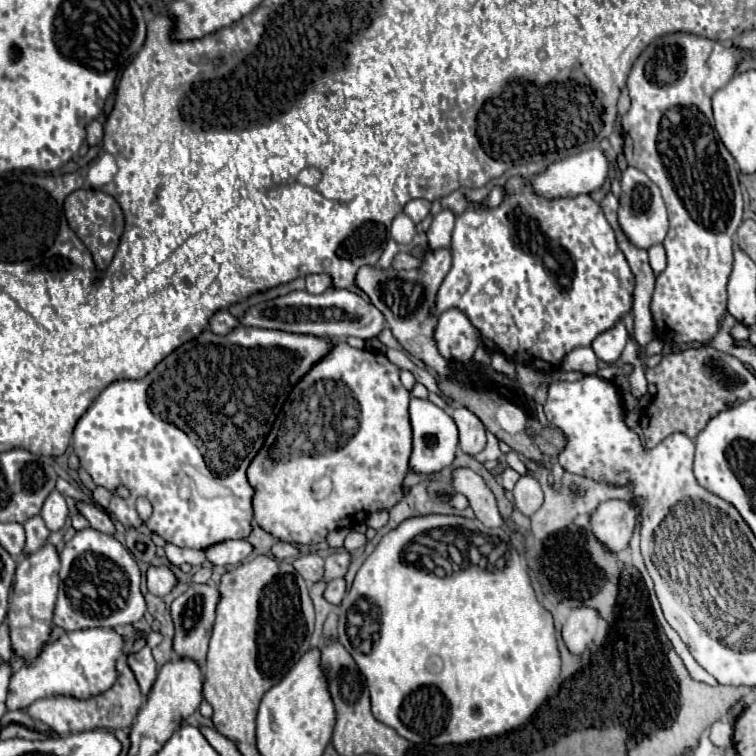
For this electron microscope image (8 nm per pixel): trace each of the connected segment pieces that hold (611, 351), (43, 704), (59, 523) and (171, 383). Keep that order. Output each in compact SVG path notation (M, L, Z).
M620 321L618 325L614 325L614 329L598 335L594 341L592 341L592 349L596 353L596 357L604 363L614 363L620 359L622 351L624 351L624 345L628 341L628 333L624 329L624 323Z
M126 655L118 657L116 661L116 681L114 685L90 699L78 699L78 697L68 697L68 695L54 695L54 697L44 697L34 701L28 707L28 715L32 719L38 719L46 725L50 725L58 735L68 735L78 733L78 731L88 731L88 729L124 729L134 723L134 717L142 705L142 693L140 687L126 665Z
M52 491L44 505L42 505L42 511L40 511L42 519L46 521L46 527L50 531L60 531L68 519L68 505L64 501L64 497L58 493L58 491Z
M236 327L232 333L228 335L216 335L212 331L204 331L202 335L198 335L196 339L184 343L182 347L178 347L174 353L170 353L164 361L160 361L156 365L154 371L150 371L144 379L138 381L114 381L110 383L96 399L94 403L88 407L88 411L78 419L78 425L74 429L74 439L72 439L72 447L76 451L76 455L80 457L80 465L90 473L90 477L94 479L96 485L114 491L116 487L124 485L130 495L128 497L112 497L108 509L112 511L112 515L124 525L124 527L140 527L142 519L136 511L136 499L138 497L146 497L152 503L152 515L146 521L146 527L150 531L154 531L156 535L160 535L164 541L174 543L178 547L192 547L192 549L206 549L210 545L228 541L228 539L246 539L250 535L250 523L252 523L252 495L254 489L250 489L248 481L246 481L246 465L254 459L254 453L258 453L258 449L262 447L264 437L268 435L274 417L278 415L278 411L282 409L282 401L286 401L294 381L298 381L298 377L302 377L302 373L306 373L306 369L310 369L310 365L314 365L314 361L320 361L328 351L330 351L332 341L330 339L318 339L318 337L302 337L296 333L282 333L282 331L272 331L272 329L250 329L250 327Z

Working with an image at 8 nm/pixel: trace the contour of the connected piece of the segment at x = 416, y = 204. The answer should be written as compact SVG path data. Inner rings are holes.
M426 199L408 201L406 207L404 207L404 213L406 213L414 223L420 223L420 221L430 213L430 203L428 203Z

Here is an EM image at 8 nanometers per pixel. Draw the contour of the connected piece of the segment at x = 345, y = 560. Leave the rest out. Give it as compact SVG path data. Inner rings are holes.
M334 551L326 557L326 571L324 571L324 581L336 579L336 577L344 577L346 569L350 563L350 555L346 551Z

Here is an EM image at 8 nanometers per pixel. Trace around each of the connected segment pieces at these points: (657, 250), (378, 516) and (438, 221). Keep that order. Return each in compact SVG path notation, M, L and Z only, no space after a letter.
M652 245L648 249L648 257L654 275L660 275L666 269L666 251L664 251L664 245Z
M376 511L366 519L366 525L372 529L380 529L388 523L388 511Z
M444 209L442 213L438 213L438 217L432 219L432 225L428 229L428 245L430 245L430 249L448 247L450 237L452 237L452 229L454 229L454 213Z

